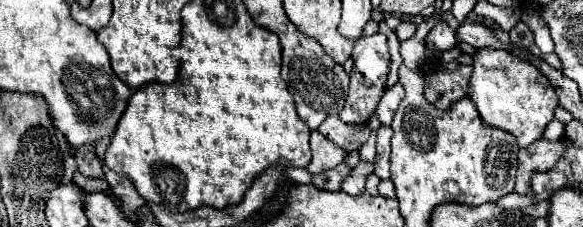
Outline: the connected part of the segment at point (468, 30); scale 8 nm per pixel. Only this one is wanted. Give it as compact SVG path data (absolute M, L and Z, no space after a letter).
M466 17L466 19L458 25L456 37L458 37L458 41L470 43L470 45L476 47L476 49L482 49L482 47L496 47L496 49L502 47L502 49L508 49L508 47L504 47L498 39L492 37L492 33L490 33L488 27L480 25L480 23L474 23L470 17Z

